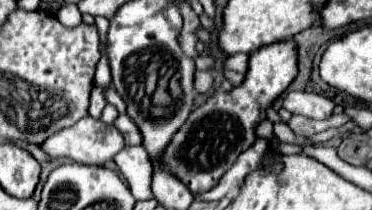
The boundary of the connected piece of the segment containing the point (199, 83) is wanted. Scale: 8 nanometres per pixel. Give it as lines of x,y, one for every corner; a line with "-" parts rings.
196,71
196,75
194,75
194,89
198,93
204,93
204,91
210,89
212,81
214,81
212,73
208,73
208,71

